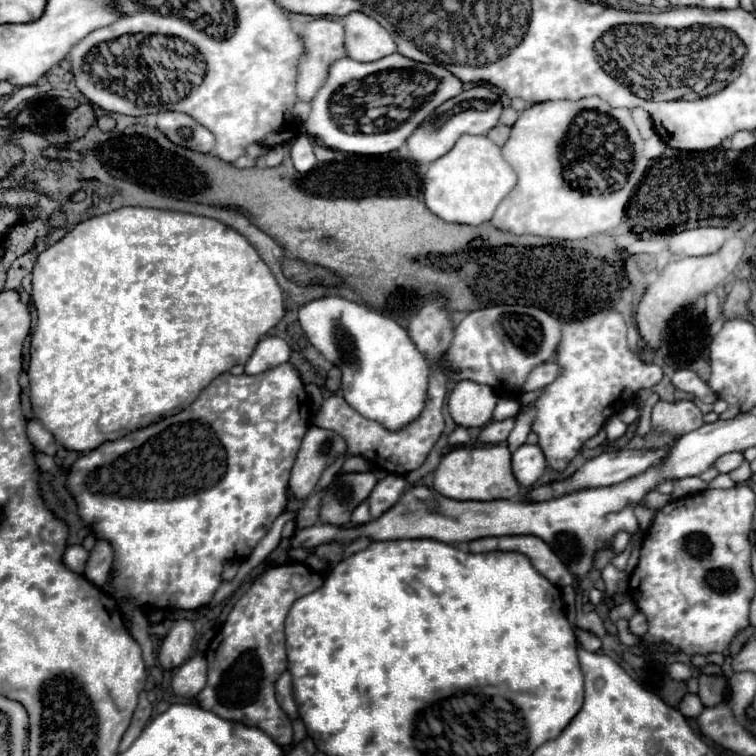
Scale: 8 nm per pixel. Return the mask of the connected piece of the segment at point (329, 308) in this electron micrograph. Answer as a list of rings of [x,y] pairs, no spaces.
[[[327,295],[313,301],[307,301],[299,307],[299,325],[303,333],[309,337],[311,345],[325,355],[327,361],[343,361],[339,369],[343,373],[343,397],[347,403],[367,419],[383,423],[387,429],[401,429],[409,421],[413,421],[425,407],[427,399],[427,373],[429,367],[423,355],[411,343],[407,331],[383,311],[369,307],[359,301],[349,301],[341,295]]]

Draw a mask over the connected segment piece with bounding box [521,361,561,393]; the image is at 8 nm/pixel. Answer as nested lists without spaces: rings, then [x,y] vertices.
[[[549,361],[549,363],[543,363],[543,365],[539,365],[539,367],[535,367],[531,373],[529,373],[529,377],[527,377],[527,381],[525,381],[525,385],[521,387],[521,391],[523,393],[527,393],[527,391],[537,391],[537,389],[543,389],[547,383],[551,383],[557,375],[559,375],[559,365],[557,363],[553,363],[553,361]]]

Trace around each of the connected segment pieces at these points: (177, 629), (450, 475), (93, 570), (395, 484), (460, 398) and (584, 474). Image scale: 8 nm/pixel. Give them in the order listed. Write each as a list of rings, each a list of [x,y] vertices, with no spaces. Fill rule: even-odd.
[[[189,619],[175,621],[159,649],[159,663],[163,665],[163,669],[179,667],[189,657],[193,639],[195,639],[193,623]]]
[[[507,445],[489,447],[457,447],[451,449],[433,473],[433,487],[449,499],[515,499],[519,485],[511,475],[511,453]]]
[[[97,541],[97,545],[91,549],[91,563],[87,563],[87,571],[83,575],[87,575],[87,579],[91,579],[91,583],[95,583],[97,587],[103,587],[109,571],[113,565],[113,547],[109,541]]]
[[[387,475],[385,479],[381,479],[369,495],[371,517],[377,519],[383,511],[393,507],[399,495],[405,491],[405,487],[407,487],[407,481],[401,475]]]
[[[459,381],[449,397],[449,413],[461,427],[485,427],[493,417],[497,399],[493,387],[475,381]]]
[[[671,445],[663,447],[663,449],[623,449],[623,451],[611,451],[611,453],[603,453],[591,461],[587,461],[571,479],[567,481],[561,481],[561,483],[553,483],[553,485],[543,485],[543,487],[537,487],[529,493],[529,499],[531,501],[545,501],[545,499],[553,499],[553,497],[559,497],[563,493],[569,493],[569,491],[575,491],[575,489],[583,489],[583,487],[607,487],[607,485],[615,485],[615,483],[621,483],[621,481],[627,481],[631,477],[637,477],[641,473],[645,473],[647,469],[651,467],[659,467],[667,453],[669,453]]]

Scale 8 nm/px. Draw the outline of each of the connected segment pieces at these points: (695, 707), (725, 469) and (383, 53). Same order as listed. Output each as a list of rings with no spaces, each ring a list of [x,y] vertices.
[[[687,693],[679,705],[679,711],[685,715],[685,717],[697,717],[701,711],[703,711],[703,703],[697,695],[693,693]]]
[[[727,453],[727,455],[723,455],[723,457],[719,457],[715,463],[713,463],[713,467],[719,471],[719,473],[729,473],[729,471],[733,471],[733,469],[737,469],[739,465],[741,465],[741,461],[743,461],[743,453]]]
[[[349,13],[343,17],[345,53],[355,61],[377,61],[397,51],[393,37],[375,19],[365,13]]]

